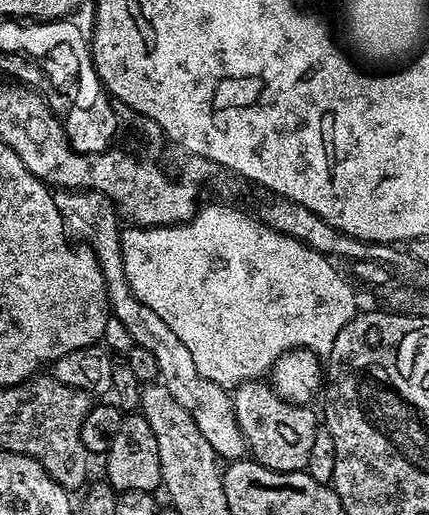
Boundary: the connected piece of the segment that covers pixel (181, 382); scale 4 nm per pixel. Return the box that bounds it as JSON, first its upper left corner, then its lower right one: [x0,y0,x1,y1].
[55,190,246,462]

